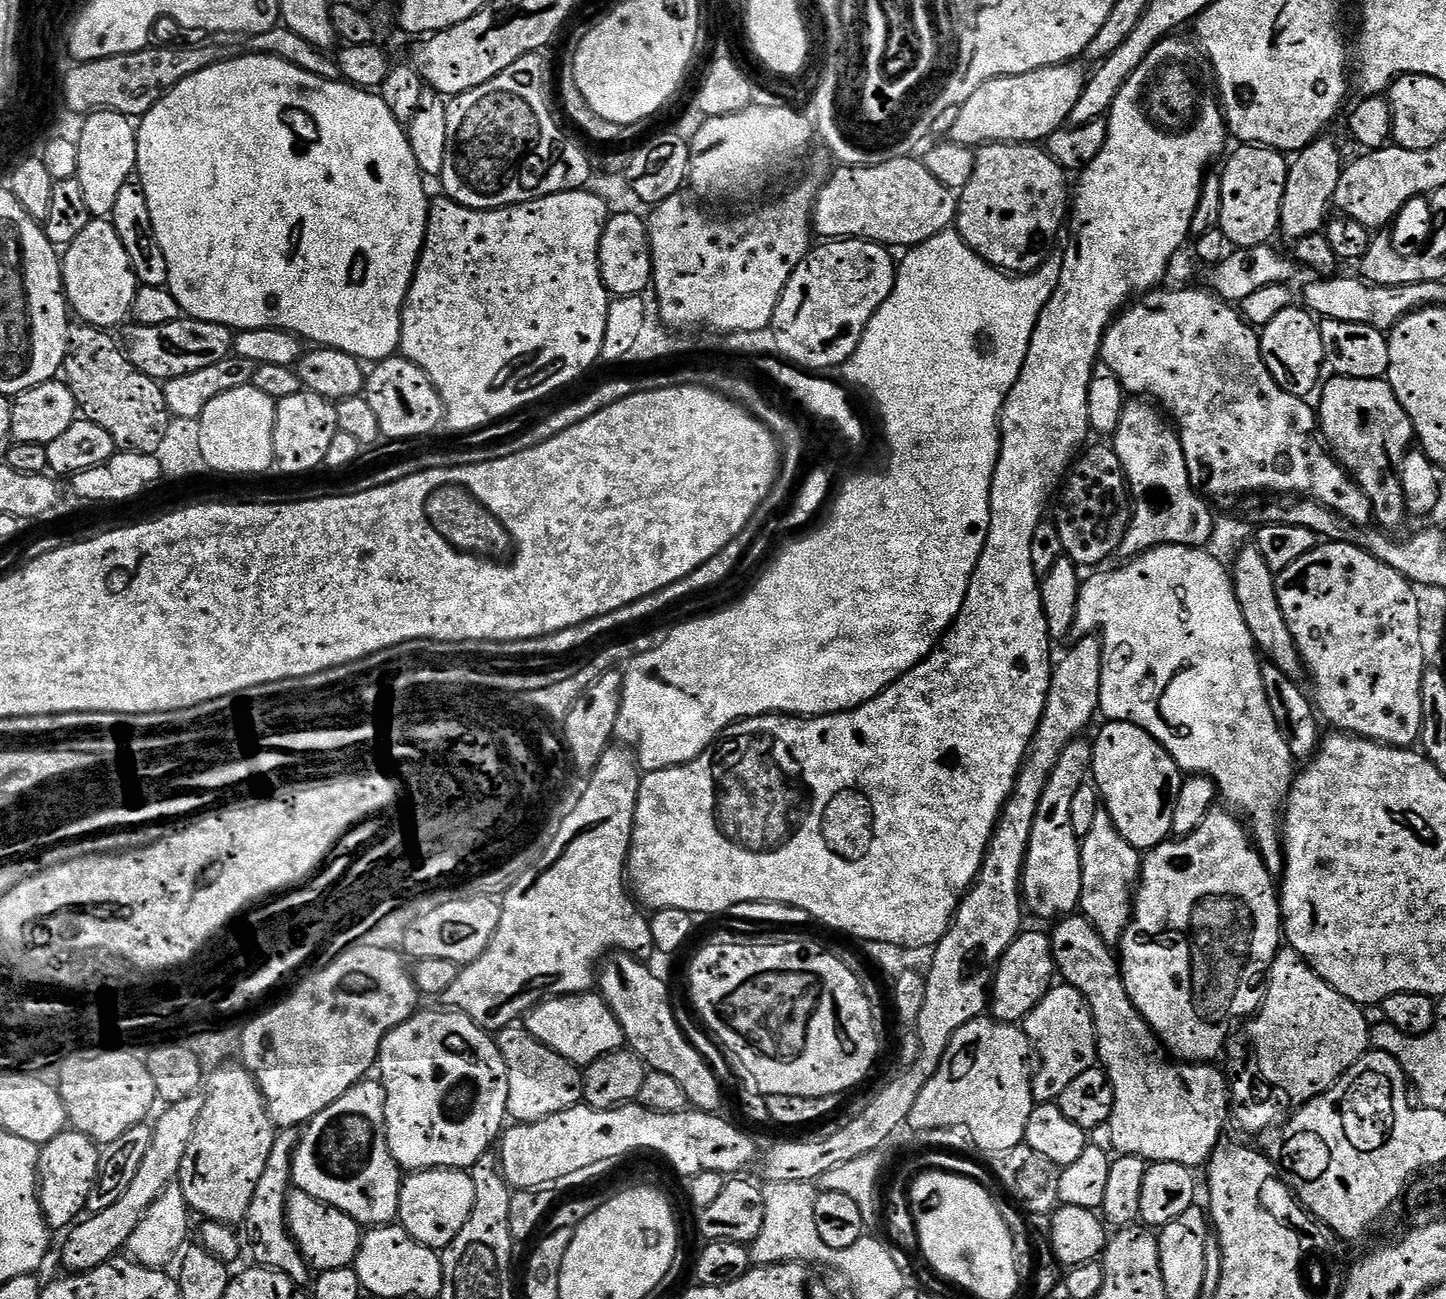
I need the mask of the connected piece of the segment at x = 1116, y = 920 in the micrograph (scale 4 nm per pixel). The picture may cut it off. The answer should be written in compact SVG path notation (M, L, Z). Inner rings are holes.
M1100 807L1098 814L1094 814L1094 822L1090 825L1090 834L1083 836L1080 842L1080 857L1082 858L1082 894L1080 895L1079 911L1098 930L1100 937L1109 946L1119 945L1128 923L1132 920L1132 905L1137 887L1140 882L1141 853L1126 838L1122 838L1120 831L1114 826L1112 816L1107 808Z

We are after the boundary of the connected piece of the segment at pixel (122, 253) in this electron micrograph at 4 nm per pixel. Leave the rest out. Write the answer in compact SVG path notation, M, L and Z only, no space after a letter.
M93 218L86 230L63 249L62 271L64 295L77 321L116 330L124 319L129 319L138 281L130 266L130 254L126 254L126 246L122 246L122 238L118 238L111 219Z

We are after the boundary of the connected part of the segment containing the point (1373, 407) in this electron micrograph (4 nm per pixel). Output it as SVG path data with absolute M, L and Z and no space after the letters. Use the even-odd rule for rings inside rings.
M1337 375L1331 379L1318 392L1319 431L1332 455L1364 491L1366 498L1370 498L1375 523L1396 530L1400 519L1406 516L1400 489L1400 463L1414 444L1410 418L1406 410L1402 410L1387 379L1363 380Z

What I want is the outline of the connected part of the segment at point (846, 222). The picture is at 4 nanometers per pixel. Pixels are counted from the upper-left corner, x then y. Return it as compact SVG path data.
M898 157L891 158L888 162L882 162L878 165L870 165L868 167L837 167L837 172L827 181L826 179L820 185L820 192L816 195L816 205L812 211L812 226L817 237L829 240L873 240L876 244L883 244L889 249L907 250L913 248L915 244L926 242L926 238L934 238L934 234L949 231L953 227L956 218L956 209L958 207L958 196L955 191L946 186L942 186L942 182L938 182L938 178L934 178L934 174L930 174L930 170L926 170L923 162L916 158Z

